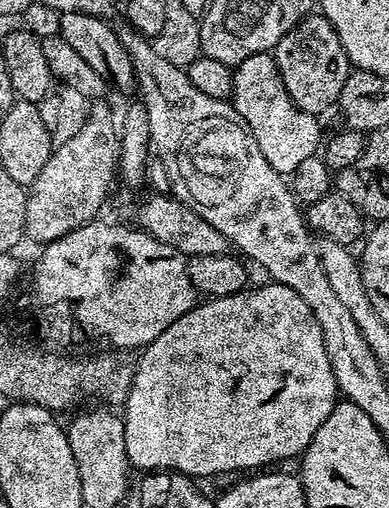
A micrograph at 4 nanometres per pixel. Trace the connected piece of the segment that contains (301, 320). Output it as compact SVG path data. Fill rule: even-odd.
M265 281L265 286L245 288L236 294L209 297L195 305L192 310L158 335L148 346L143 347L142 355L134 366L132 384L128 388L128 397L123 403L122 419L124 421L124 443L128 461L140 472L179 472L185 476L196 474L228 474L231 470L252 472L257 468L268 468L271 462L284 462L287 458L303 455L310 444L314 432L322 428L322 420L330 416L338 401L338 391L334 380L334 368L330 366L330 356L326 352L326 340L322 338L322 324L310 312L310 304L294 292L294 288L280 282Z

